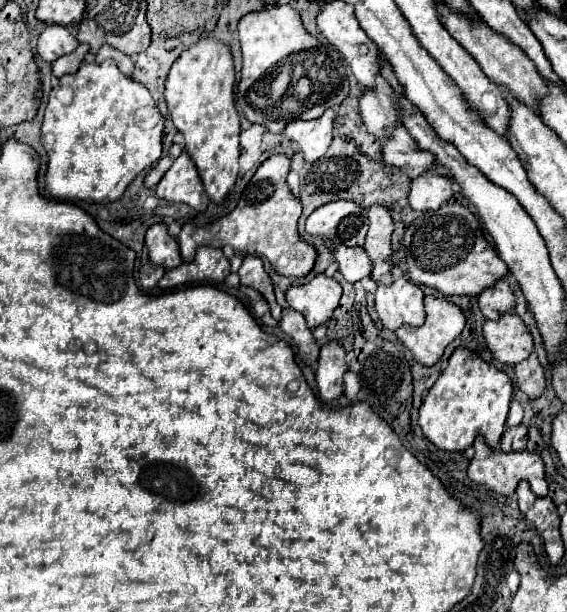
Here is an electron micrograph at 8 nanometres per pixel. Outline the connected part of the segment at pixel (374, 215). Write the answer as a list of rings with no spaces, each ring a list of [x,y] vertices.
[[[372,205],[368,209],[368,219],[370,219],[370,229],[368,229],[368,235],[366,235],[364,251],[368,253],[368,257],[374,265],[370,277],[378,285],[390,285],[392,283],[392,275],[390,275],[390,255],[392,255],[390,235],[394,231],[394,223],[392,223],[388,209],[380,207],[380,205]]]

